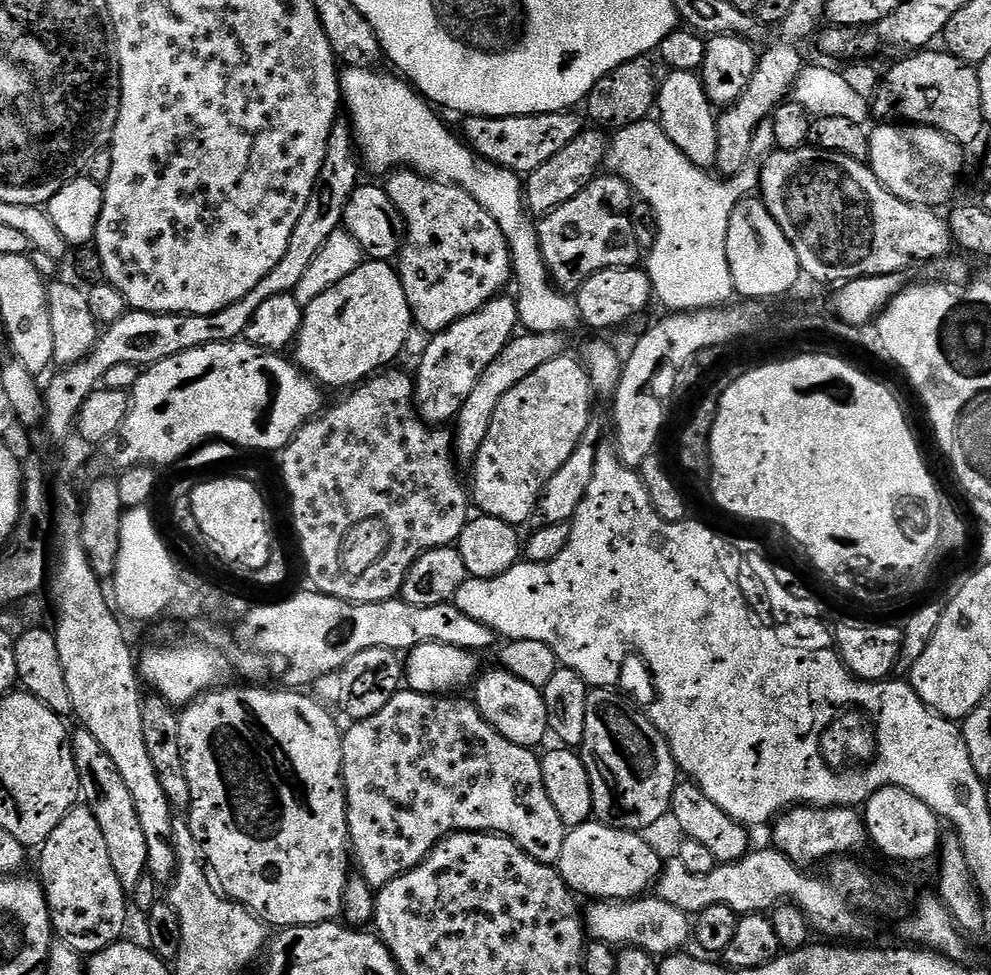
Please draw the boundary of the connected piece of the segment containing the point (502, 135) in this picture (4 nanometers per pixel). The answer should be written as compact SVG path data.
M575 111L567 112L547 112L546 114L534 114L533 116L470 116L465 115L464 132L462 139L469 148L473 149L481 160L486 160L490 164L497 164L500 168L511 168L517 174L527 174L538 170L542 162L554 158L558 150L563 150L569 142L574 142L578 134L584 131L586 124L576 117Z

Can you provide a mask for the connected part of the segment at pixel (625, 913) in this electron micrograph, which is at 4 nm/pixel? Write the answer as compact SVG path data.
M645 894L635 900L598 900L589 905L582 912L584 927L592 940L601 940L603 944L621 949L637 948L663 958L679 953L692 934L693 921L689 913L670 906L670 902L655 894Z

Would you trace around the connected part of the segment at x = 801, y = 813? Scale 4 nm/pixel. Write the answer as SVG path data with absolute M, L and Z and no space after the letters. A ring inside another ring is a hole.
M797 806L776 817L771 825L771 843L777 852L801 866L812 866L819 860L831 861L841 854L852 854L859 844L869 843L861 813L855 807L814 808Z

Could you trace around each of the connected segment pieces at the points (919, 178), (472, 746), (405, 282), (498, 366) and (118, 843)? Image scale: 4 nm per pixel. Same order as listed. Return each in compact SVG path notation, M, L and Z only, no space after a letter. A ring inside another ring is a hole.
M880 122L877 125L868 138L870 154L866 163L878 182L902 202L919 208L943 209L943 204L955 194L960 184L965 149L957 140L921 124Z
M401 690L374 714L365 720L355 721L352 729L343 733L344 749L344 792L348 795L348 839L350 852L354 857L354 864L358 867L359 875L373 888L379 890L385 888L394 878L406 874L414 866L422 863L430 853L441 844L444 839L454 832L494 832L497 836L508 836L515 840L516 844L530 858L534 858L543 864L559 865L562 854L562 842L566 835L566 829L562 818L558 818L558 810L554 810L550 803L550 794L546 794L546 782L540 765L541 757L531 748L523 748L521 744L510 742L498 731L493 724L484 719L484 715L477 710L471 699L464 698L441 698L439 696L427 696L411 690Z
M396 170L387 177L386 187L390 202L398 206L404 219L404 247L398 257L398 271L406 302L410 302L412 318L417 329L427 334L445 332L454 322L482 310L491 300L513 283L512 251L498 222L466 190L457 184L441 184L411 170Z
M529 332L517 335L486 370L482 370L482 378L474 386L474 391L466 397L462 410L454 421L454 452L461 461L475 461L482 442L486 442L486 434L490 434L490 422L494 422L494 410L498 410L498 402L522 382L538 366L546 366L546 362L554 362L554 358L565 355L565 337L558 332ZM456 427L456 428L455 428ZM464 459L464 460L463 460Z
M77 727L71 733L70 743L80 775L80 790L87 807L92 809L94 818L98 818L98 827L106 838L110 866L114 866L114 874L118 874L118 882L124 887L125 893L131 894L135 892L138 882L146 879L148 871L146 834L142 834L142 826L138 823L134 798L130 798L130 790L126 790L126 782L122 782L122 774L114 770L110 754L102 750L102 745L94 738L94 734L90 734L85 728Z

